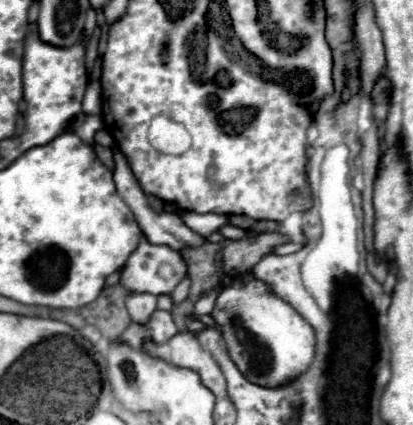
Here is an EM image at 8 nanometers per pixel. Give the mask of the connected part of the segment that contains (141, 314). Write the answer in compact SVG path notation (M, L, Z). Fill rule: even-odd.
M129 292L127 298L125 298L125 306L129 310L131 320L143 324L155 312L155 308L157 308L157 296L147 294L147 292Z

